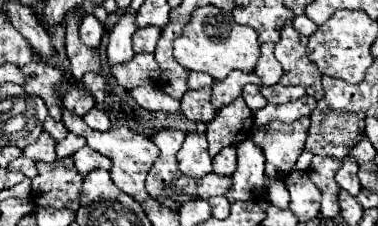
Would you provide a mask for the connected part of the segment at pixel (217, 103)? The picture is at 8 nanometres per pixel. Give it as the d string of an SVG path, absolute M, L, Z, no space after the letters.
M232 71L226 79L216 81L214 83L214 91L212 91L212 105L218 111L220 107L232 103L236 97L240 97L242 87L246 83L256 83L260 85L260 79L254 73L242 73L242 71Z

